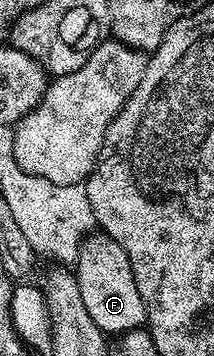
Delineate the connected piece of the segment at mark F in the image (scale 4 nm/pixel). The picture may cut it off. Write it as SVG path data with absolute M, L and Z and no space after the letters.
M106 234L88 236L73 265L73 275L90 317L104 334L122 334L146 325L147 307L141 298L141 290L137 290L137 278L133 276L129 254L125 254L116 240Z

